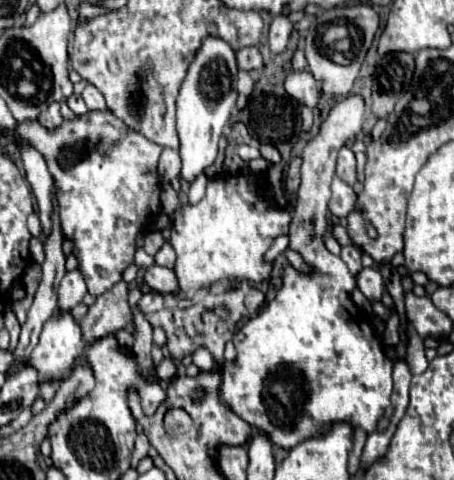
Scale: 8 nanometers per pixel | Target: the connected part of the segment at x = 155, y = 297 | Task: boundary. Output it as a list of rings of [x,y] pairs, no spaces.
[[[147,292],[143,294],[143,298],[139,300],[139,308],[143,310],[143,314],[149,312],[157,312],[163,308],[163,296],[159,292]]]

